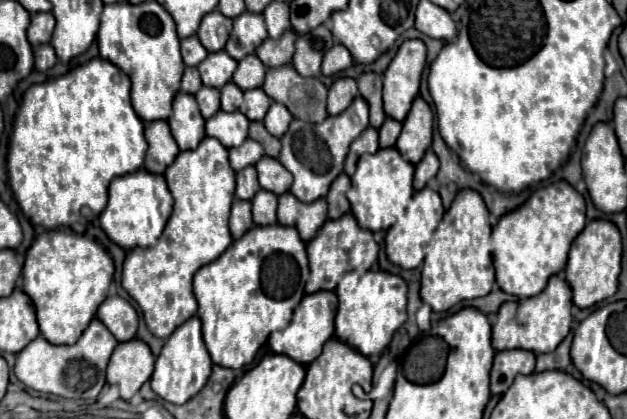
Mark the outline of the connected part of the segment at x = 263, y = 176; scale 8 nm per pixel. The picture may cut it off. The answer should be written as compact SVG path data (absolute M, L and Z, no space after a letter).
M262 157L258 163L256 163L256 171L258 171L258 181L260 181L260 187L264 191L270 191L270 193L286 193L292 185L292 173L274 157Z

